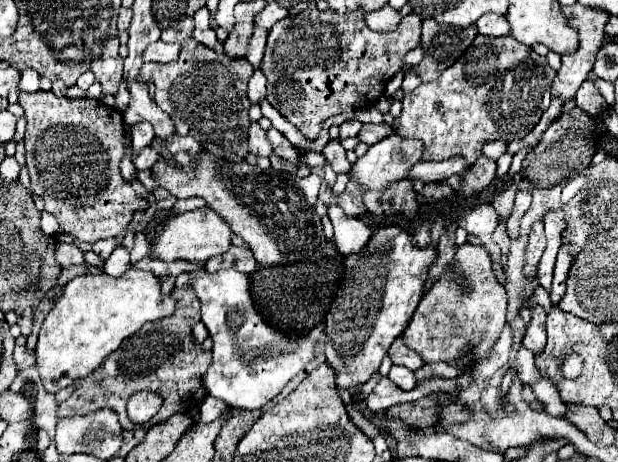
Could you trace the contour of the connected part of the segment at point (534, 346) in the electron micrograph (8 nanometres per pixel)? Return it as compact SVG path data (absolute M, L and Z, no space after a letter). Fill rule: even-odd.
M527 305L527 307L531 309L531 323L527 325L523 347L529 349L533 355L537 355L541 353L541 349L545 349L545 341L547 341L547 333L545 333L547 313L539 305Z

